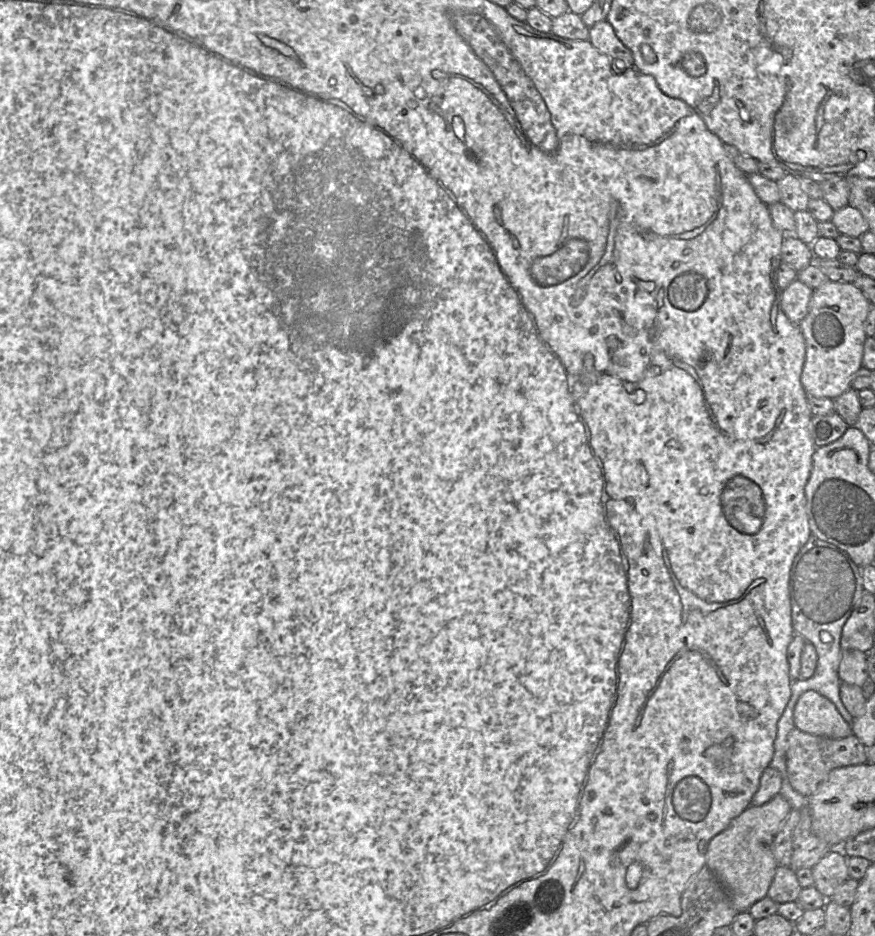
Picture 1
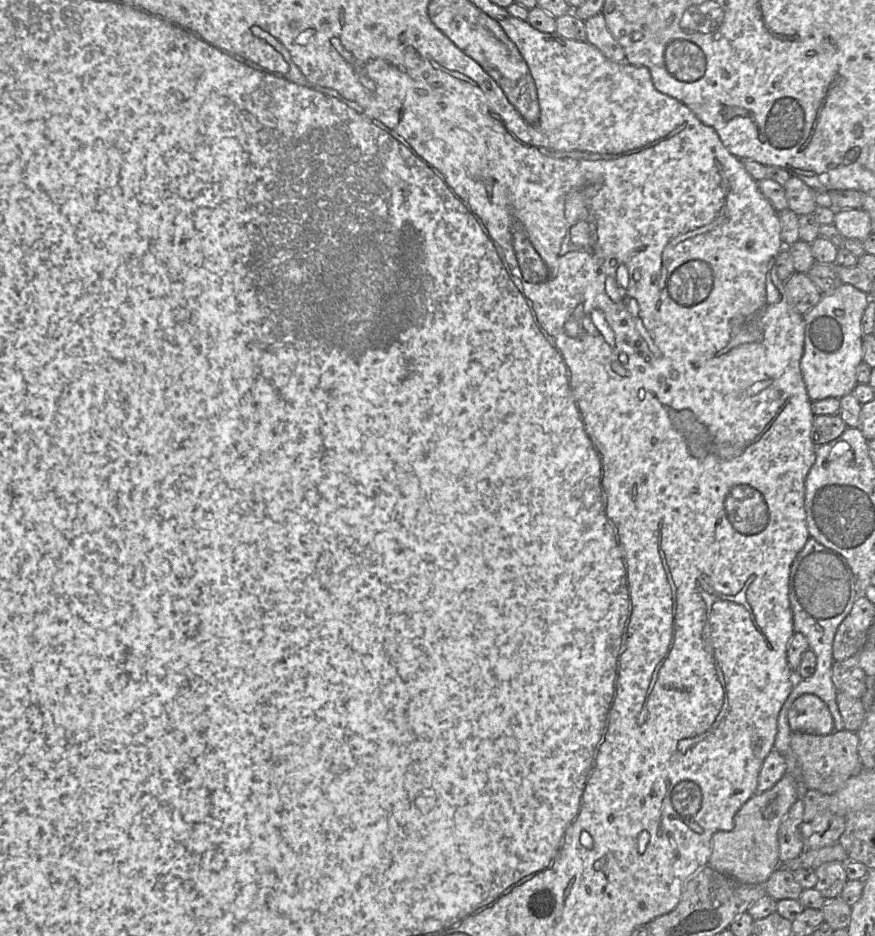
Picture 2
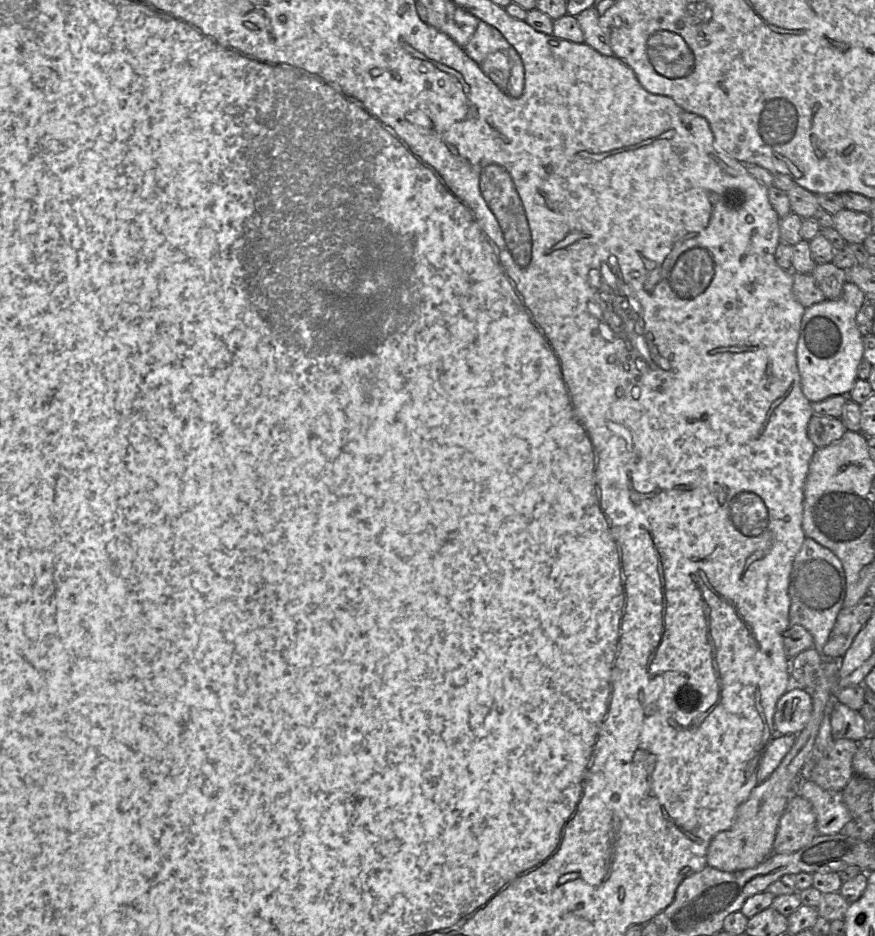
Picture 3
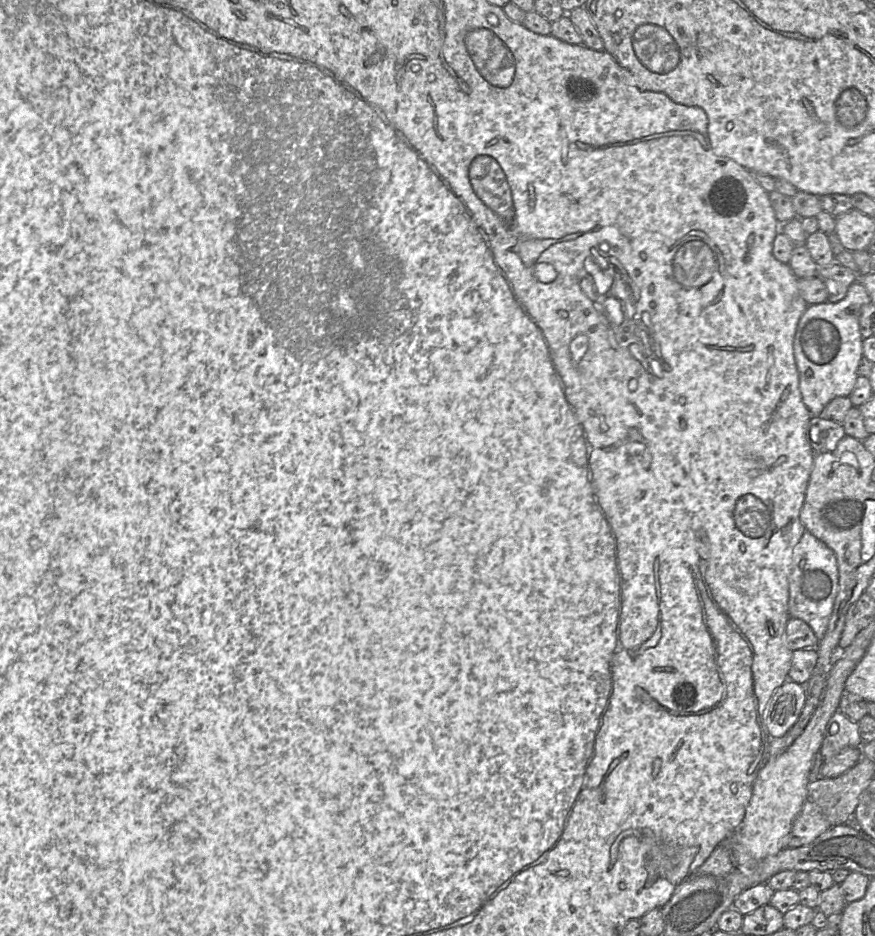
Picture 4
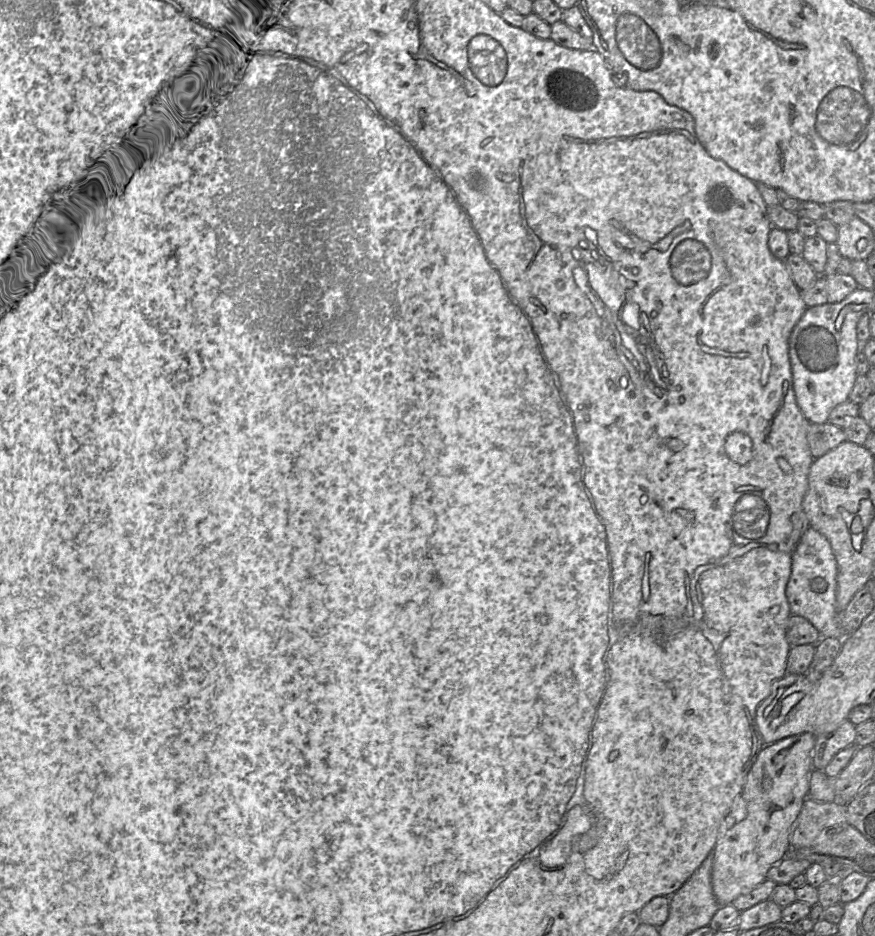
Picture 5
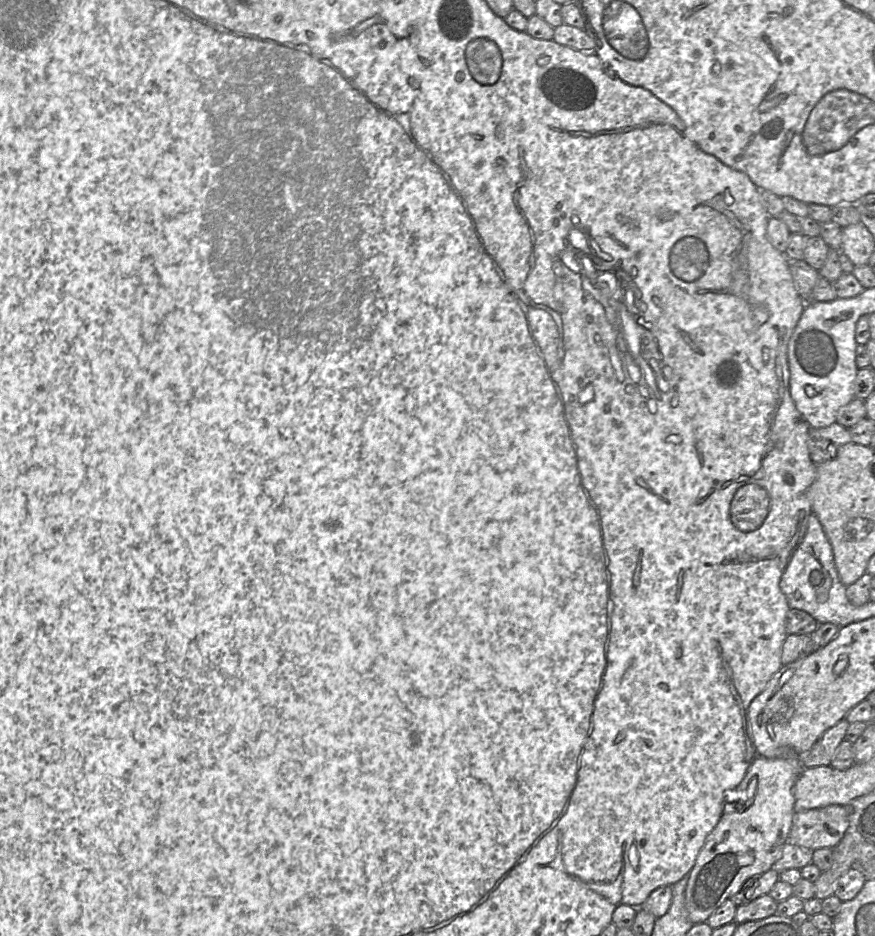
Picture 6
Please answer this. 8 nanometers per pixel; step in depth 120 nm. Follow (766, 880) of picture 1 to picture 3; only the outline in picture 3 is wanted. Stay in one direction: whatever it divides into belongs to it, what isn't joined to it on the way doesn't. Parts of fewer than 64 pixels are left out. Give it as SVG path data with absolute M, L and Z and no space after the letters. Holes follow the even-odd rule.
M824 658L823 665L810 690L810 695L812 697L812 713L808 723L796 735L795 743L779 766L765 781L758 783L748 799L739 806L732 827L714 836L707 852L708 866L723 872L736 872L754 868L774 853L773 845L779 820L790 798L797 794L800 771L812 751L821 722L824 716L830 713L834 702L830 692L829 680L824 674Z

